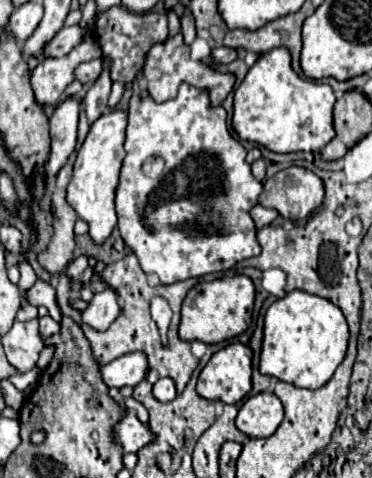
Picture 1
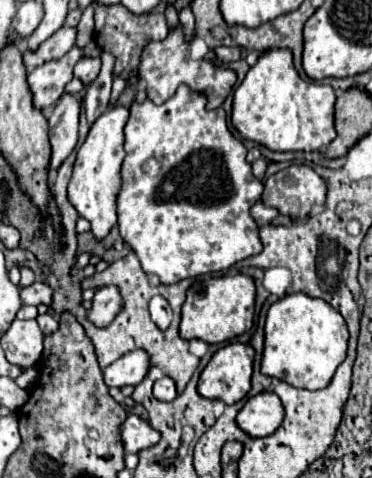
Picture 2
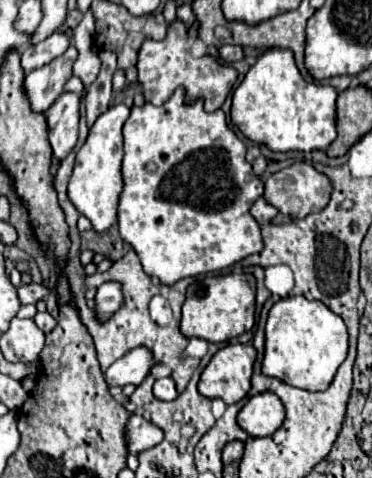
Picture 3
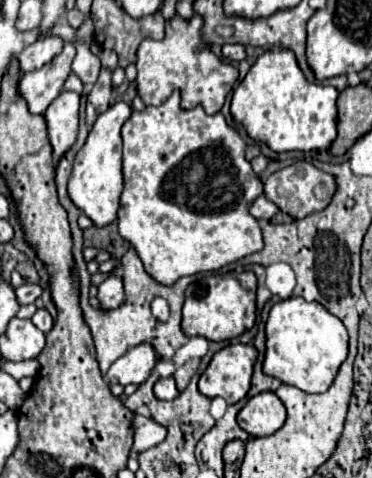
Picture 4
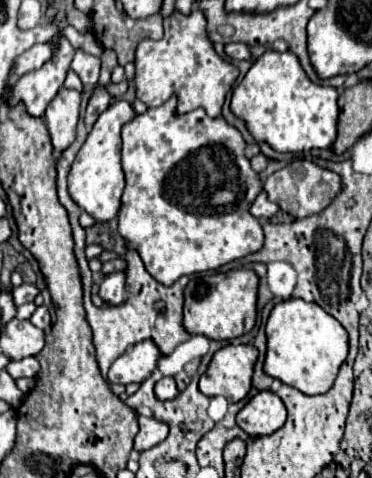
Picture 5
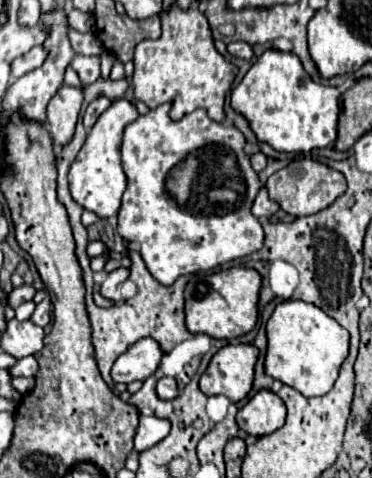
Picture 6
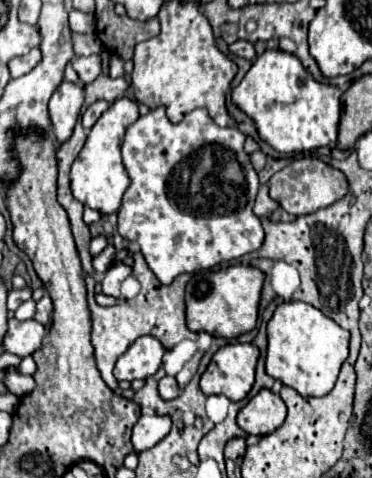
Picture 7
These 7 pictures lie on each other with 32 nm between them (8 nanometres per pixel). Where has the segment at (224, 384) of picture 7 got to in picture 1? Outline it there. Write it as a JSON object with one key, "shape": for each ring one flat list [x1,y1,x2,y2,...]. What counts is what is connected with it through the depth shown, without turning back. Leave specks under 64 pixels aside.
{"shape":[[232,342,218,350,198,376,196,392,206,400,240,402,252,388,252,348]]}

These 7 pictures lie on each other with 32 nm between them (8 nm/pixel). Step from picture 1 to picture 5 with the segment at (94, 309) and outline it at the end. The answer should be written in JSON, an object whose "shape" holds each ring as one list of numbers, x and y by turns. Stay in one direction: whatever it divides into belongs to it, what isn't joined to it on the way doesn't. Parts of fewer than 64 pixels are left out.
{"shape":[[116,270,116,272,112,272,112,274,108,274,108,276,104,278,104,282,100,284,100,292,98,292,98,294,100,294,108,304,116,306,116,304,124,302,124,296,122,296,124,282,126,282,126,272,124,272,124,270]]}

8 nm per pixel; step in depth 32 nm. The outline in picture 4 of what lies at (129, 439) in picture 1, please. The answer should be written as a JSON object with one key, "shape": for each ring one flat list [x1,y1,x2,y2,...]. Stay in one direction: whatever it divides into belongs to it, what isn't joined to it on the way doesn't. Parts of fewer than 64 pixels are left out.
{"shape":[[134,416,134,426,136,426,136,434,134,434,134,452,144,452,156,444,160,444,166,438,166,428,162,424,156,424,152,418,144,418,144,416]]}

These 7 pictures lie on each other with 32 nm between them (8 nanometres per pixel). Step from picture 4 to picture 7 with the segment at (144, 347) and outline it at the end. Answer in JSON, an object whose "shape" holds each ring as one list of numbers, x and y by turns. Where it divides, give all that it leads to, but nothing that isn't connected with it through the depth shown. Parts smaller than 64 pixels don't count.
{"shape":[[140,336,116,362,114,376,124,382,132,382,136,378,148,378,158,372,162,366,162,356,166,348,154,336]]}

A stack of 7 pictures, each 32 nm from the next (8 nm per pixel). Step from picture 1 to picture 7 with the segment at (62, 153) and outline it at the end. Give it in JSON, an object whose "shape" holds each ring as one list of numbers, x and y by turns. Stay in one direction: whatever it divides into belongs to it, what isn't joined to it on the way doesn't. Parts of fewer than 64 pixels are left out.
{"shape":[[62,80,62,84,56,88,56,92,50,98,52,134,56,136,58,144,66,142,72,136,82,104,84,104,84,86]]}

